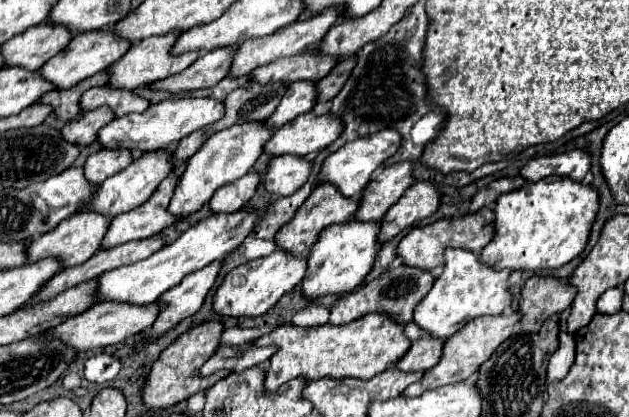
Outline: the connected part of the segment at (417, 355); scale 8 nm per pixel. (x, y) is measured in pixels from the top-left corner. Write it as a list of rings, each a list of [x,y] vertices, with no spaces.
[[[408,323],[406,325],[406,335],[412,341],[410,351],[396,363],[398,369],[402,371],[426,371],[438,363],[442,357],[442,347],[444,339],[434,339],[434,335],[426,335],[418,325]]]

